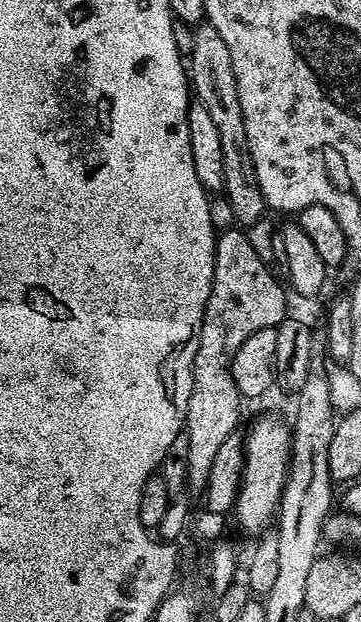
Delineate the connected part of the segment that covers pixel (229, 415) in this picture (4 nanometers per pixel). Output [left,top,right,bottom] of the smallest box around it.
[184,228,287,492]

